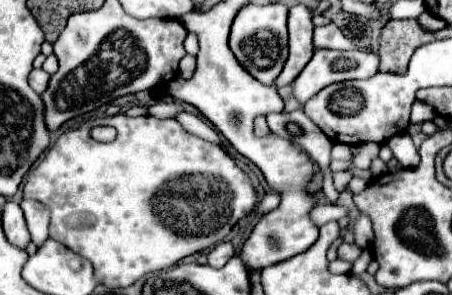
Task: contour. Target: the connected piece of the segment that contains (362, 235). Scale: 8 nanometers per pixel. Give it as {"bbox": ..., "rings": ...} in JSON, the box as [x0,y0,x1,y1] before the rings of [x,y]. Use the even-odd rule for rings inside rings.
{"bbox":[354,214,374,248],"rings":[[[360,214],[356,220],[354,220],[354,238],[356,238],[356,244],[360,248],[368,248],[370,242],[374,240],[374,232],[372,232],[372,222],[366,214]]]}

